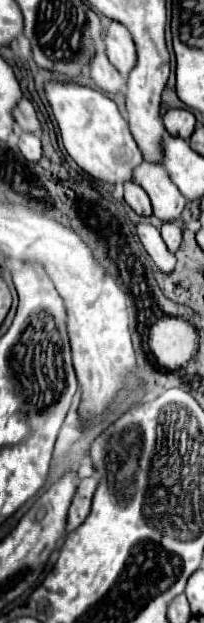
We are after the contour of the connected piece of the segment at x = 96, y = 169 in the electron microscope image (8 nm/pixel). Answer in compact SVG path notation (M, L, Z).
M47 81L45 95L57 119L63 145L73 161L95 179L107 183L129 181L133 167L137 167L143 157L117 105L103 91L95 91L75 81Z

